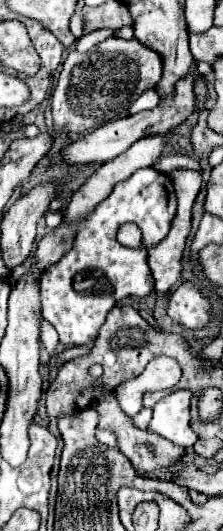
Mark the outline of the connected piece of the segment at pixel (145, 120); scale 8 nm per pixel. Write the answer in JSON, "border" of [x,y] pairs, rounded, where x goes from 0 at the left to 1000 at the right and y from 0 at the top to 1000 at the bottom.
{"border":[[[874,124],[865,136],[794,154],[794,177],[776,177],[758,188],[740,188],[731,196],[713,196],[686,207],[641,207],[605,218],[570,218],[570,222],[534,222],[507,230],[480,230],[426,245],[399,245],[390,252],[354,256],[345,264],[327,264],[309,275],[291,275],[265,290],[274,301],[300,309],[390,309],[390,305],[489,305],[507,298],[525,298],[534,290],[552,290],[587,271],[605,271],[632,256],[668,256],[668,252],[731,252],[758,249],[758,241],[794,241],[794,234],[821,234],[839,226],[839,218],[865,215],[865,154],[883,151],[874,139]]]}

